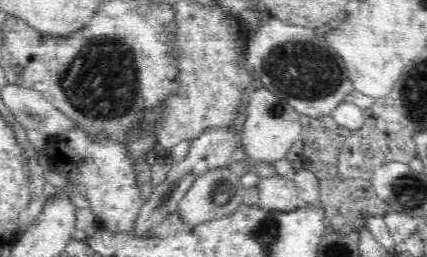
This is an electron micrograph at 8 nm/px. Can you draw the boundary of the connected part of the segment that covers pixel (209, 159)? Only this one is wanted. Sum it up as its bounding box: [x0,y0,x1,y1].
[133,123,239,238]

